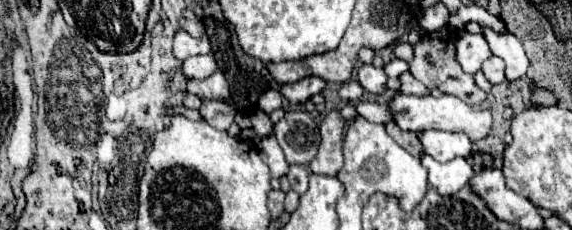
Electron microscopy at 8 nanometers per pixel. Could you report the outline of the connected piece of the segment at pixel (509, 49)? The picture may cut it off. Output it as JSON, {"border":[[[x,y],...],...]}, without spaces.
{"border":[[[485,29],[485,39],[489,41],[491,53],[501,57],[505,62],[505,76],[509,81],[517,80],[525,75],[529,67],[529,59],[523,51],[523,45],[513,37],[511,33],[507,35],[497,35],[491,29]]]}

